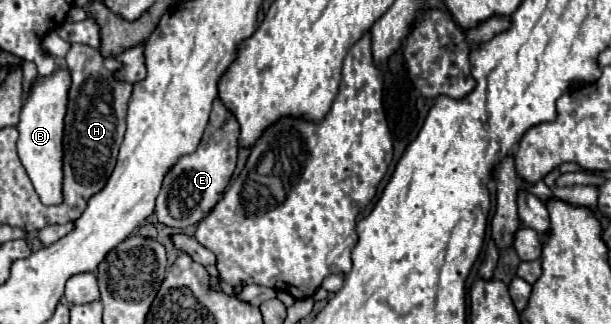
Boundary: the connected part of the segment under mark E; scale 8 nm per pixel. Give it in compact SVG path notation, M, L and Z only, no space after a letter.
M215 100L209 126L205 128L199 148L193 154L179 158L179 162L167 172L163 180L163 188L161 194L157 196L157 208L155 208L159 222L171 228L187 228L201 222L215 208L215 204L223 198L223 192L235 170L239 152L237 132L239 124L229 116L225 106L219 100Z

